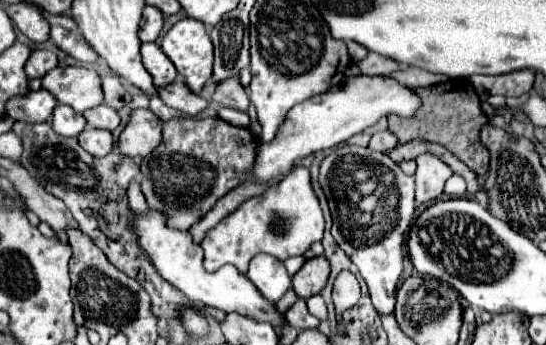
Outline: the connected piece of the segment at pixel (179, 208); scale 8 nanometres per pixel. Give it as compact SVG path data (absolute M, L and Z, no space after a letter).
M170 118L162 128L160 146L142 160L142 192L150 208L166 212L170 226L186 230L212 210L218 198L244 182L244 174L252 168L258 138L248 128L232 126L220 118Z

